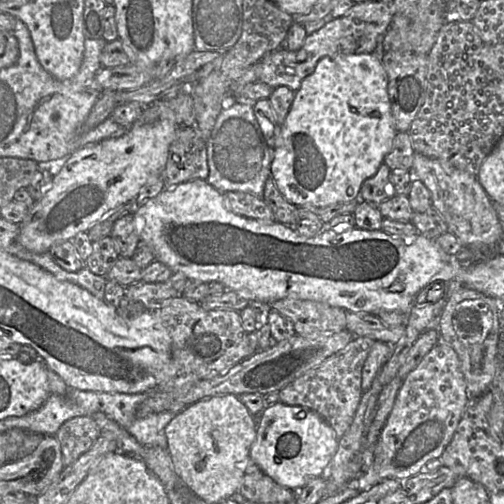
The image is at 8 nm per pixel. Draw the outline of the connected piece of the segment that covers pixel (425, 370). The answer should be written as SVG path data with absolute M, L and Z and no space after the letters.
M439 341L403 380L374 447L373 463L358 475L356 488L361 492L384 480L406 479L424 471L426 464L439 459L452 441L470 399L457 353Z

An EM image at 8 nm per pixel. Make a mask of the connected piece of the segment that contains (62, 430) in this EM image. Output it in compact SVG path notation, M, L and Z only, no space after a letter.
M78 416L64 422L55 434L61 446L64 465L68 466L74 463L92 447L100 435L99 427L91 416Z

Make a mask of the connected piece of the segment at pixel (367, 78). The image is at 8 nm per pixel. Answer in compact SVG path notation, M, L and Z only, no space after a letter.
M374 53L335 55L323 57L318 61L314 71L303 79L299 89L295 92L294 100L288 115L281 126L281 133L275 143L273 149L273 159L271 162L271 176L276 183L281 194L296 206L313 205L318 208L326 207L335 203L349 202L356 200L358 203L362 201L360 190L363 182L375 175L384 162L385 156L393 147L394 138L397 129L391 111L391 103L388 95L388 76L381 62L380 57Z

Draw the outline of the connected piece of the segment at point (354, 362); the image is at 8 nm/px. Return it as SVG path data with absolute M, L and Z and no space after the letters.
M356 337L344 349L327 358L279 391L280 402L306 406L317 412L333 428L338 439L350 428L363 395L362 371L375 340Z

